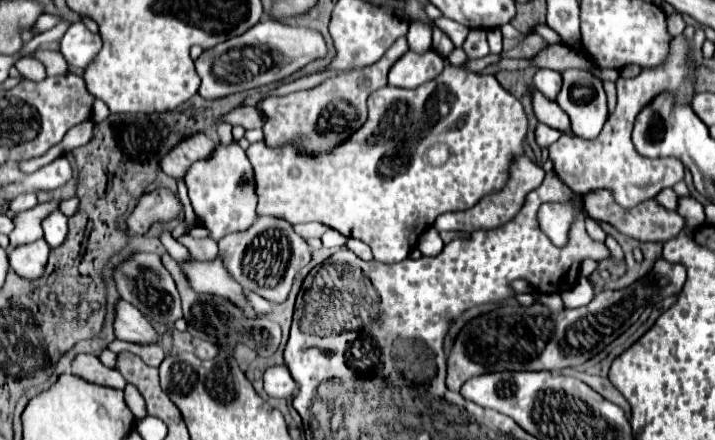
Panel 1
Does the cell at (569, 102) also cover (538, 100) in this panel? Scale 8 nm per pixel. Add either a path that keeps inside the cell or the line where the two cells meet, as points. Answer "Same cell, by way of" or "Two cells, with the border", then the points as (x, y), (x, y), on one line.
Two cells, with the border (556, 102), (569, 116), (572, 132)

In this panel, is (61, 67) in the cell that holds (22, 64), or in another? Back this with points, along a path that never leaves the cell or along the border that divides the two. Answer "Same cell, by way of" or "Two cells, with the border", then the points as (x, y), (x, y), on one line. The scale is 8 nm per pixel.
Two cells, with the border (29, 57), (37, 58), (45, 66), (46, 76)

